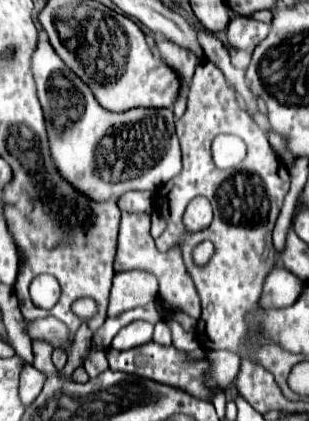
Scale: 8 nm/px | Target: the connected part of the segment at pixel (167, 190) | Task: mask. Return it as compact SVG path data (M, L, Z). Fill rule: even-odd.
M208 60L196 66L196 74L188 86L188 110L176 120L176 134L182 146L184 168L172 182L158 190L154 202L156 210L168 222L166 232L160 236L160 252L174 246L182 250L182 258L202 302L202 316L196 326L198 344L204 350L230 348L238 354L248 332L245 314L258 310L264 278L274 268L276 250L272 246L272 228L288 192L288 170L272 154L266 132L248 118L248 112L236 98L236 92L228 86L224 74L220 74L220 68L212 66ZM218 134L236 134L246 142L248 154L240 166L218 170L212 164L210 144ZM194 196L206 196L212 202L214 222L202 232L184 234L182 214ZM228 220L246 220L246 226ZM202 240L214 242L216 254L208 264L199 267L192 260L192 250ZM210 312L212 328L204 328L204 324L210 324Z

